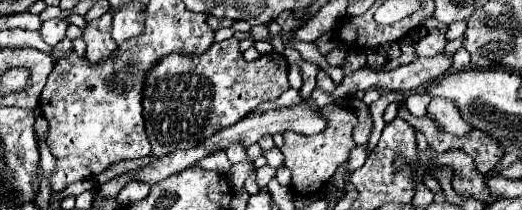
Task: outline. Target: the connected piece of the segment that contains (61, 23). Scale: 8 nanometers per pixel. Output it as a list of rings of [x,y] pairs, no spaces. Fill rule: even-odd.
[[[52,18],[48,22],[44,22],[44,28],[40,30],[44,42],[48,42],[50,46],[56,46],[60,40],[66,38],[66,28],[70,26],[70,22],[66,18]]]

